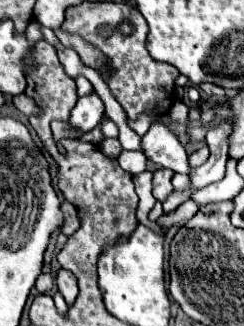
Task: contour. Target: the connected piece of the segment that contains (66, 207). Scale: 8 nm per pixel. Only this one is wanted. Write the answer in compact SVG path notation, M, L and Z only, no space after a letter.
M63 202L61 204L61 212L63 212L63 226L61 226L61 232L65 236L73 234L77 228L79 228L79 216L77 216L77 210L73 204L69 202Z

